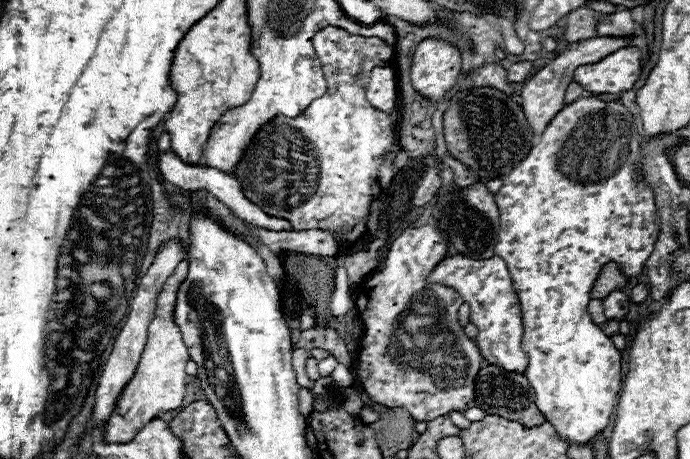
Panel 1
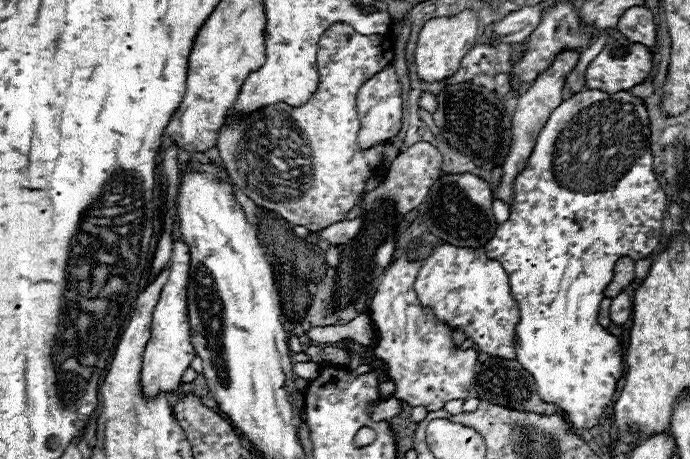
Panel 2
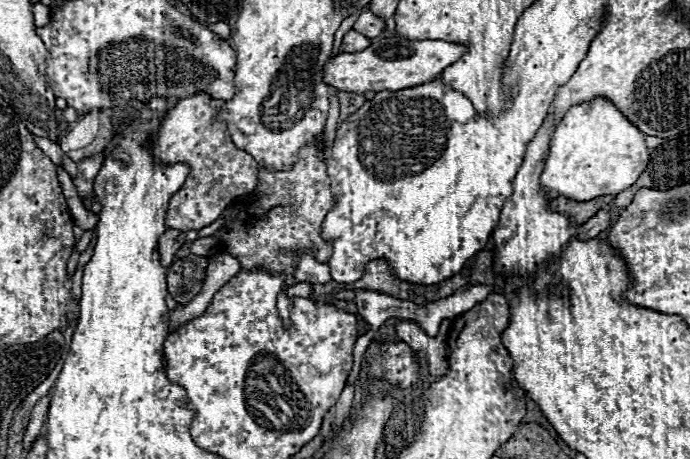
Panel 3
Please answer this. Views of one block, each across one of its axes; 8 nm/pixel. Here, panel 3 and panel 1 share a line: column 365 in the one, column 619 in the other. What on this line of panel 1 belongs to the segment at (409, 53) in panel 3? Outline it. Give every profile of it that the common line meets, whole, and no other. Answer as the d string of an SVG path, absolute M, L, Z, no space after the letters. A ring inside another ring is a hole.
M628 46L596 64L576 68L574 82L592 94L620 94L634 86L640 76L640 68L640 50L636 46Z

